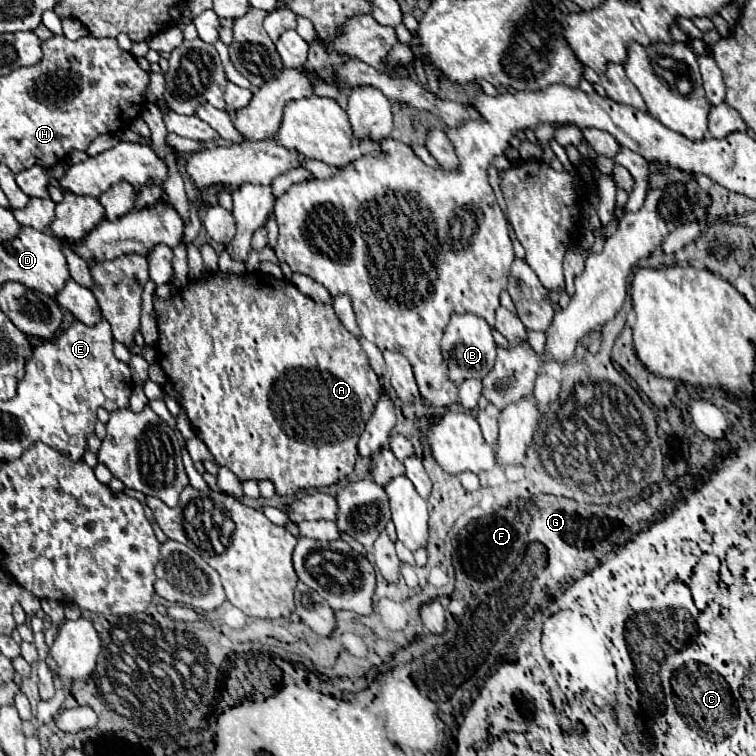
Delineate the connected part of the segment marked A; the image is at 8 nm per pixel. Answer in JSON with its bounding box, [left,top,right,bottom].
[155,271,379,495]

